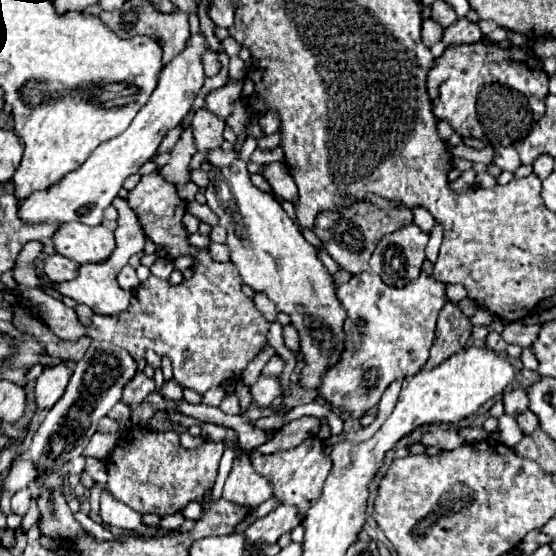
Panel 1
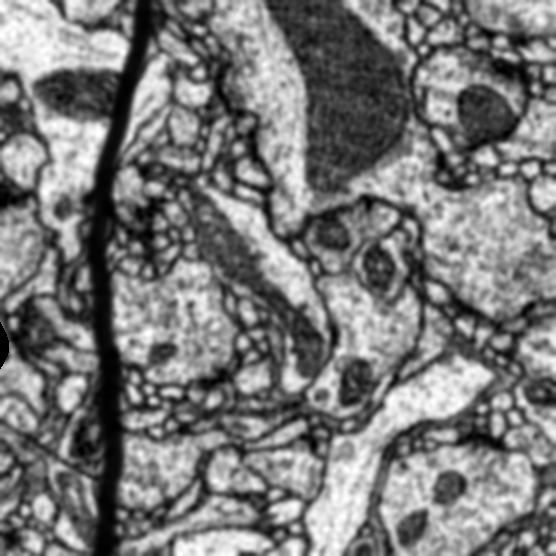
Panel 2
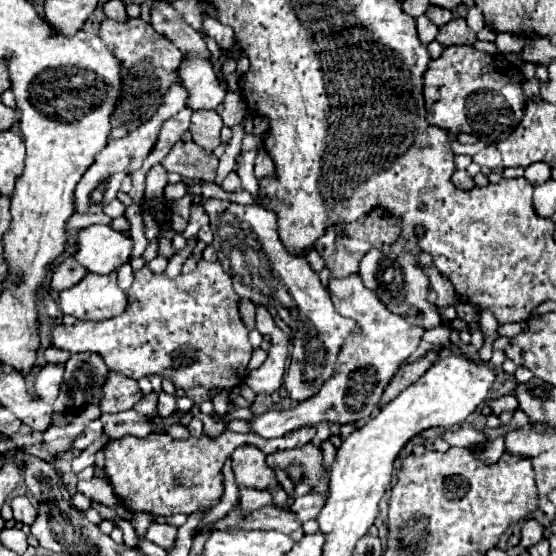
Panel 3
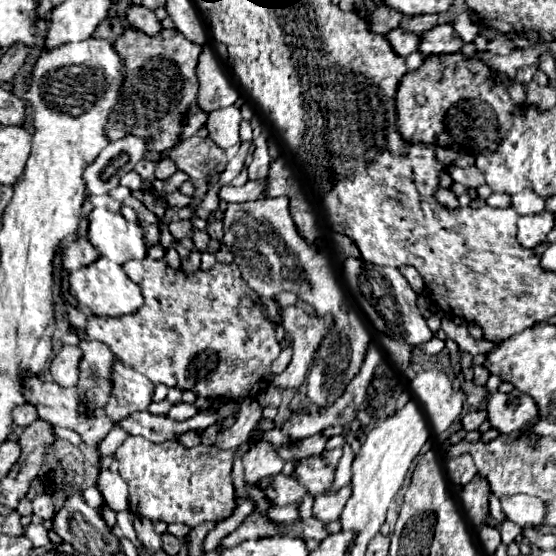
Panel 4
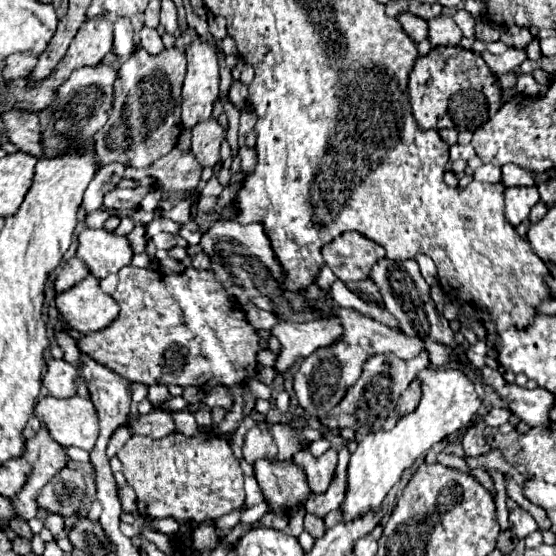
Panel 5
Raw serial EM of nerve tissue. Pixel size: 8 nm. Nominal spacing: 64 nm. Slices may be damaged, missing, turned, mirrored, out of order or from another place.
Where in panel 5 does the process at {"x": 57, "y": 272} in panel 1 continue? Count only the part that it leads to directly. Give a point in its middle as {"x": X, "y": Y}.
{"x": 72, "y": 274}

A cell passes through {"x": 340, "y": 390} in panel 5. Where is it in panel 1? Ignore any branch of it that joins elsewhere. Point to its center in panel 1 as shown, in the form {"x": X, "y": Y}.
{"x": 263, "y": 240}

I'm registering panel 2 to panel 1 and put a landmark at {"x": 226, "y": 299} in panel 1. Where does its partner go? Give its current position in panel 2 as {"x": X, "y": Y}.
{"x": 202, "y": 296}

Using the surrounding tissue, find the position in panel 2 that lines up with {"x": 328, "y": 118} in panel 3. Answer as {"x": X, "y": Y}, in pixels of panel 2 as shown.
{"x": 312, "y": 116}

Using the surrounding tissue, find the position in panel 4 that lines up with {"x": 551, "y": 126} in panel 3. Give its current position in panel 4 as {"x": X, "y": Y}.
{"x": 544, "y": 142}

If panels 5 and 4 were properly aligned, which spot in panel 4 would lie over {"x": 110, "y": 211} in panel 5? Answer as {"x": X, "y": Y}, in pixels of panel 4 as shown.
{"x": 123, "y": 193}

